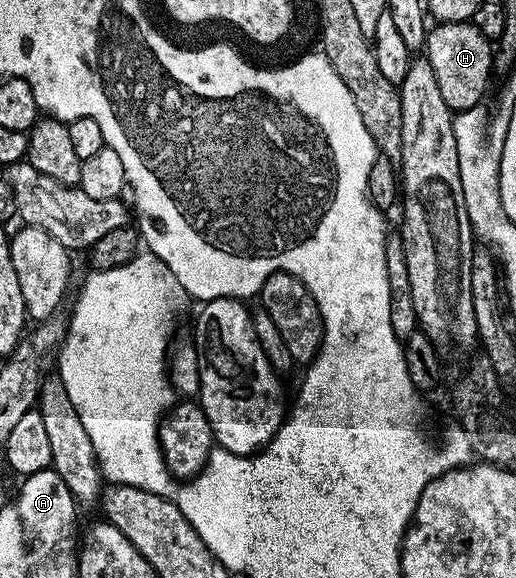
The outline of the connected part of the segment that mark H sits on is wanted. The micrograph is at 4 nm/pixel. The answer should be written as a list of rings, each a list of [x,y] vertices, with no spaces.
[[[444,21],[435,24],[427,32],[424,56],[430,61],[435,71],[440,92],[450,110],[475,109],[477,105],[483,104],[482,96],[485,95],[486,88],[490,85],[490,68],[493,70],[496,65],[495,54],[493,52],[490,54],[490,45],[492,45],[491,38],[486,37],[470,21]]]

